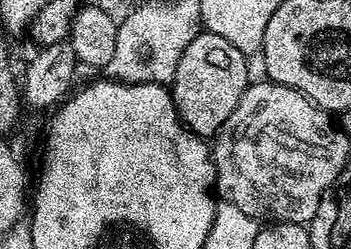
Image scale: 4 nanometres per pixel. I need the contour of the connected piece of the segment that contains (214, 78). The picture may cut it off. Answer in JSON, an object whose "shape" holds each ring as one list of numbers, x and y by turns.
{"shape":[[201,30,194,41,186,45,186,53,182,53,182,61,178,61,178,69,170,84,181,123,205,141,216,136,222,125,226,125,226,117,238,109,238,101,242,101,242,93,248,88,248,63,249,56,239,52,225,38]]}

